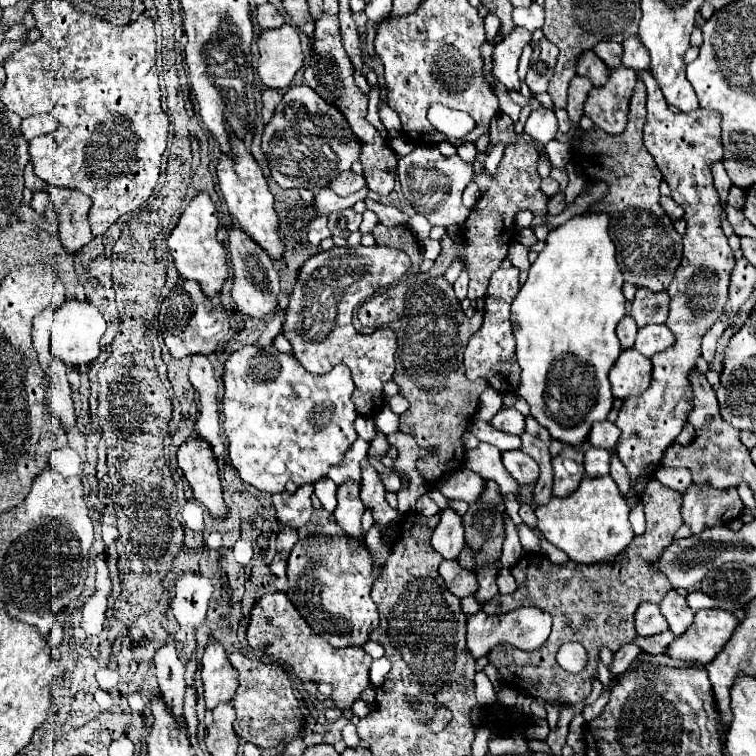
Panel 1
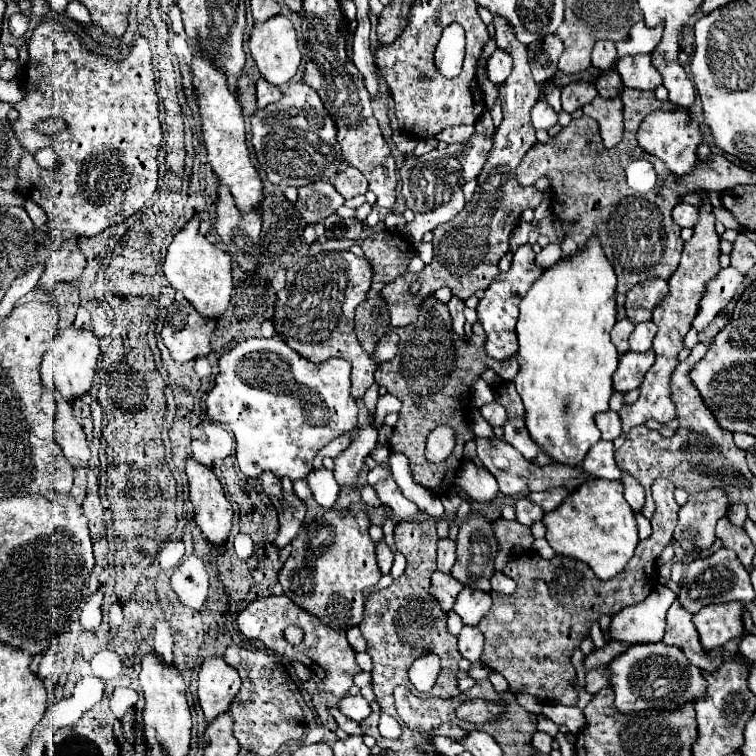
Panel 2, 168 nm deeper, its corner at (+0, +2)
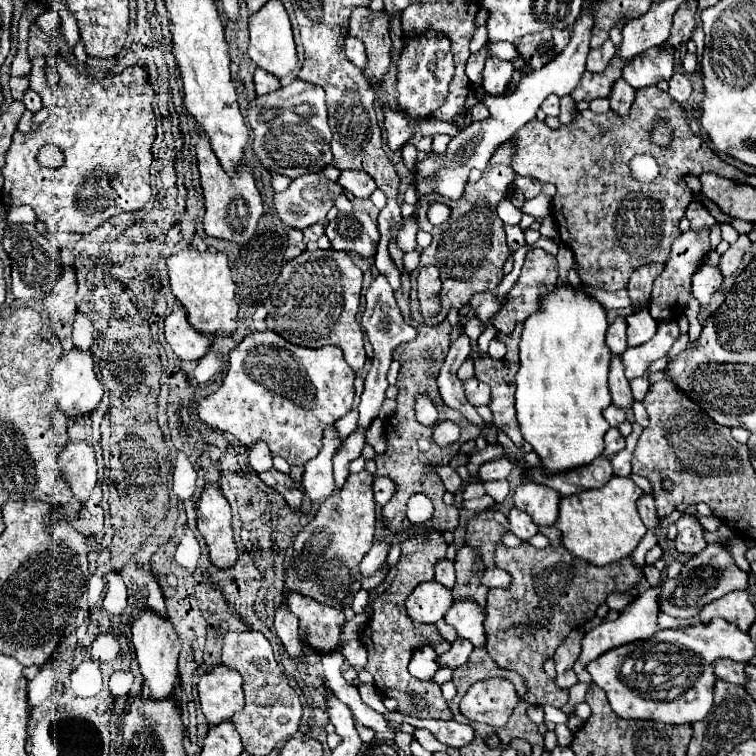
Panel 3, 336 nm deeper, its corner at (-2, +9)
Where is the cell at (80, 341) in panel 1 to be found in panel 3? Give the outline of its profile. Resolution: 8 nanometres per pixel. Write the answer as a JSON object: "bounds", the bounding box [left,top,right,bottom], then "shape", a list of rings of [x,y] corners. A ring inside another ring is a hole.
{"bounds":[49,350,103,418],"shape":[[[71,350],[65,356],[61,356],[57,364],[51,368],[49,392],[55,394],[55,404],[67,418],[79,418],[79,416],[87,418],[103,398],[103,386],[95,376],[91,354],[81,350]]]}

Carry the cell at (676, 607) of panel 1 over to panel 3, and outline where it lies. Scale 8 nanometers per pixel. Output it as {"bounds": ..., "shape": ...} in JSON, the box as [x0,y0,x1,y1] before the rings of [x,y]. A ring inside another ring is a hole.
{"bounds":[715,660,749,686],"shape":[[[719,660],[715,664],[715,674],[723,682],[731,682],[731,684],[739,684],[739,686],[745,686],[749,682],[749,678],[745,674],[745,664],[733,662],[733,660]]]}

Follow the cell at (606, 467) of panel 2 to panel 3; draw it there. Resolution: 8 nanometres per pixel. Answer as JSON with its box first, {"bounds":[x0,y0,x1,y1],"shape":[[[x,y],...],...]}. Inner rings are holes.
{"bounds":[603,428,625,458],"shape":[[[609,428],[607,434],[605,434],[605,452],[603,452],[603,456],[611,458],[615,452],[619,452],[623,448],[625,448],[625,438],[619,434],[617,428]]]}

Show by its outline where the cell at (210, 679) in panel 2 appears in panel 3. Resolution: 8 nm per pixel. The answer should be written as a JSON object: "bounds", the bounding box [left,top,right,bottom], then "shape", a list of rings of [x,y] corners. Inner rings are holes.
{"bounds":[199,664,243,726],"shape":[[[223,664],[215,666],[199,680],[199,702],[209,726],[229,720],[237,710],[243,708],[241,686],[241,674],[225,668]]]}

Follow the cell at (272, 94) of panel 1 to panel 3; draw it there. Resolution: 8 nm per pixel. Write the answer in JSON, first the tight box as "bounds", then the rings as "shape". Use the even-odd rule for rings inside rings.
{"bounds":[253,68,281,96],"shape":[[[261,68],[255,70],[253,80],[255,80],[255,92],[257,92],[257,96],[263,96],[263,94],[269,94],[269,92],[275,92],[275,90],[281,86],[277,76],[273,76],[273,74],[269,74],[269,72],[261,70]]]}

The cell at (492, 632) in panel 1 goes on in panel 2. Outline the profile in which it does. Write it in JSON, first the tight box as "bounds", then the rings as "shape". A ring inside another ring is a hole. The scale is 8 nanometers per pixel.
{"bounds":[459,627,485,661],"shape":[[[463,627],[459,633],[459,651],[463,655],[463,659],[469,661],[479,661],[481,651],[483,651],[483,643],[485,643],[485,635],[481,633],[479,627]]]}

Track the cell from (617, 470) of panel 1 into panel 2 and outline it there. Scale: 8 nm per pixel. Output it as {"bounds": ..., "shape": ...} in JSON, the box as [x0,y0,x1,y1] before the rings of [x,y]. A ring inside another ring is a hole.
{"bounds":[621,471,645,511],"shape":[[[621,471],[621,475],[623,475],[621,483],[625,487],[625,499],[627,499],[627,503],[631,505],[633,511],[641,511],[643,503],[645,503],[645,491],[643,491],[643,487],[627,471]]]}

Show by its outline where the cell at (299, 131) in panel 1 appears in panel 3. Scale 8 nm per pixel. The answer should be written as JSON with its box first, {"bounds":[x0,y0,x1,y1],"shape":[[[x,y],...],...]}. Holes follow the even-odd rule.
{"bounds":[247,80,333,180],"shape":[[[295,80],[273,94],[257,96],[247,106],[247,122],[253,130],[253,150],[271,172],[293,180],[303,174],[319,172],[333,160],[329,152],[331,130],[327,124],[325,92],[317,84]]]}

